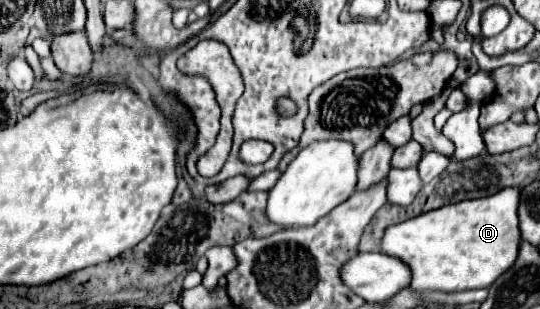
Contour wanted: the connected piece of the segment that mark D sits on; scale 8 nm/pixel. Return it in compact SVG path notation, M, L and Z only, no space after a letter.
M509 187L489 197L427 211L405 223L387 227L381 239L381 251L409 265L409 285L415 291L465 291L489 287L517 259L521 241L517 203L519 189Z

